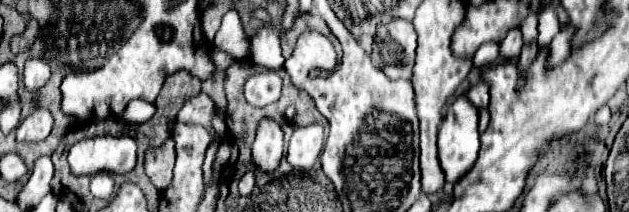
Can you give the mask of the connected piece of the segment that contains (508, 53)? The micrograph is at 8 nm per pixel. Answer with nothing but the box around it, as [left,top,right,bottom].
[500,29,524,59]

